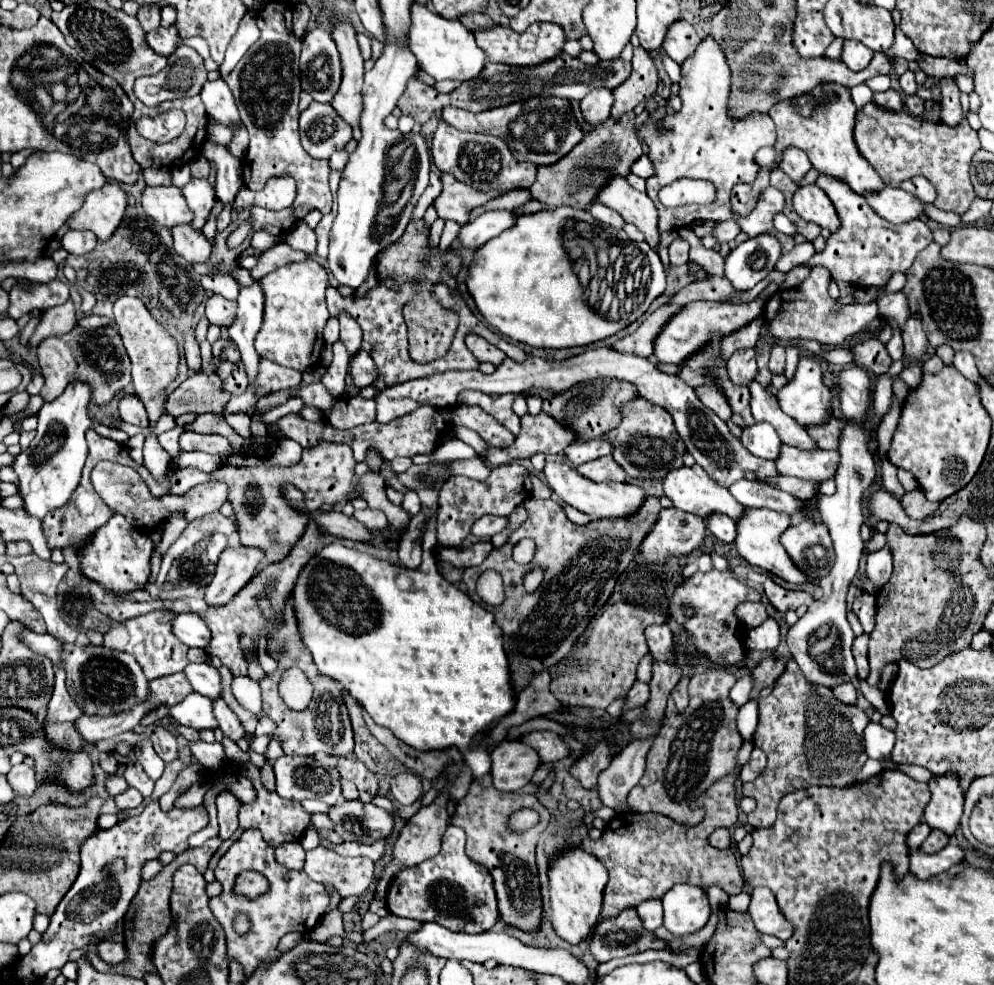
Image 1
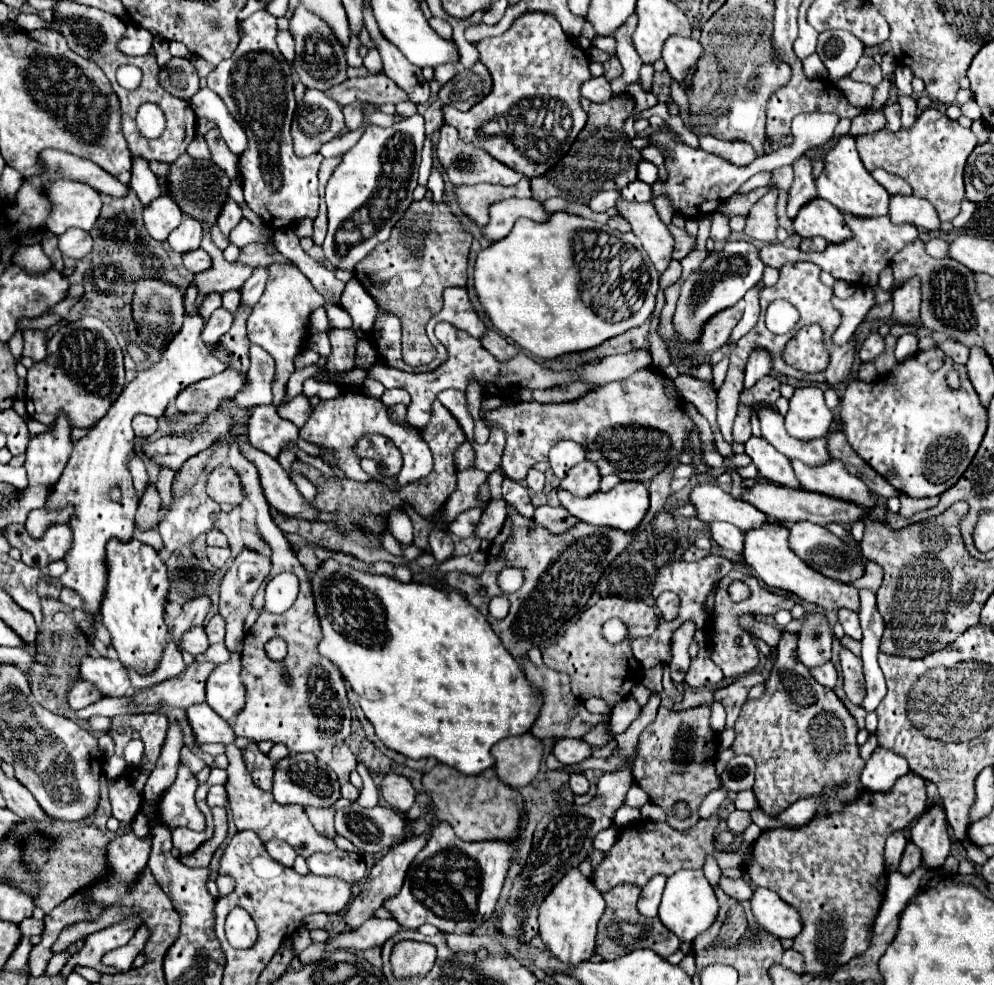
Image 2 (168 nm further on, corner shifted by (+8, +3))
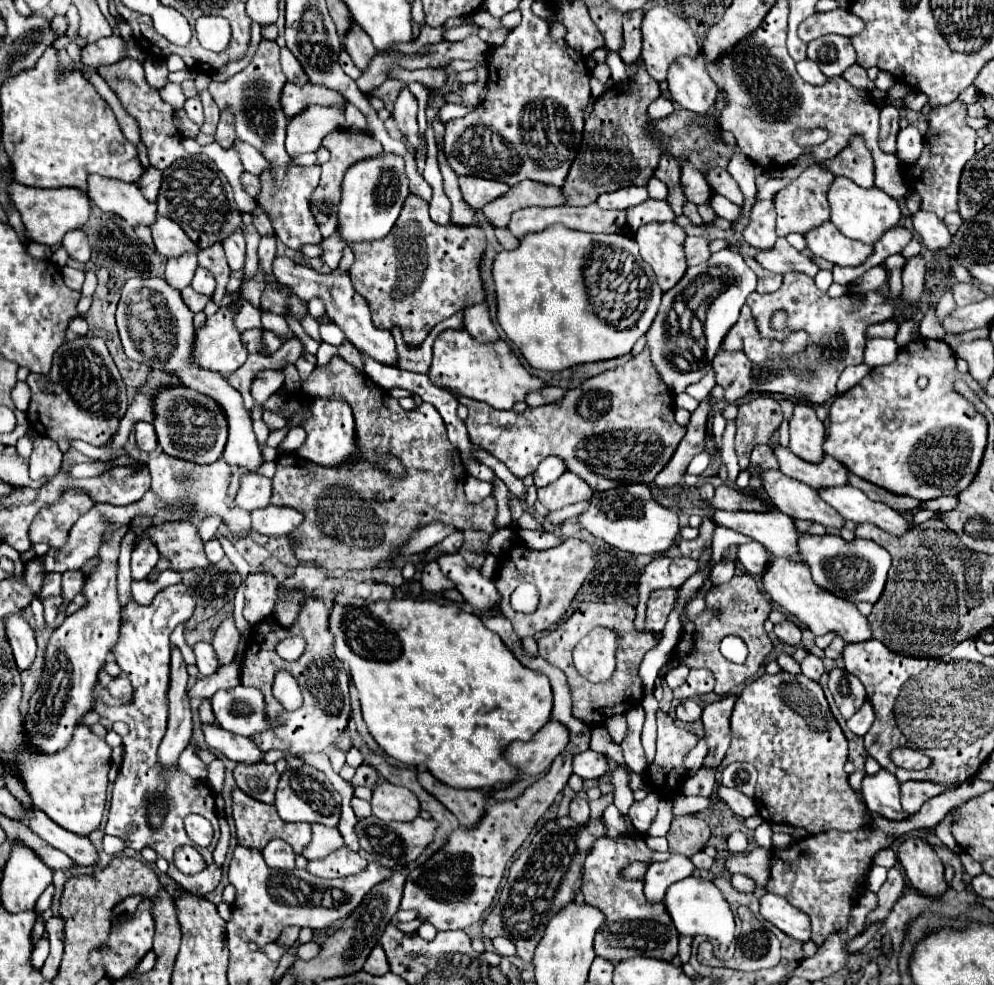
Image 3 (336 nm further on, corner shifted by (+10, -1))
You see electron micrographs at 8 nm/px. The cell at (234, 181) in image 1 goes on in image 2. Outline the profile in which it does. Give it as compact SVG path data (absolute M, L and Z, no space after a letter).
M228 198L226 200L226 204L224 204L224 208L222 208L222 212L220 212L220 216L218 216L218 228L224 232L224 236L228 238L230 236L230 232L232 232L232 228L236 228L236 224L242 220L242 214L240 214L240 208L238 208L238 204L232 200L232 198Z

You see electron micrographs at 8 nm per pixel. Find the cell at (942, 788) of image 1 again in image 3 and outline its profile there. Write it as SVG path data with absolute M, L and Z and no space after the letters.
M906 838L898 846L898 860L908 882L916 890L928 896L940 896L946 892L948 884L944 880L944 864L930 842L922 838Z

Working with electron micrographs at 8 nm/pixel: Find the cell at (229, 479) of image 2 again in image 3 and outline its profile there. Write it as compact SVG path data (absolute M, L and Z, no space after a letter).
M244 474L240 478L238 492L234 496L234 504L242 510L256 510L270 504L272 496L272 480L260 474Z

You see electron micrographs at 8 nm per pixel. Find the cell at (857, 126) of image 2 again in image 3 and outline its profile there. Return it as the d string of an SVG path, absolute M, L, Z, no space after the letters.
M854 134L844 150L838 152L832 160L820 164L822 168L830 170L834 176L848 176L862 188L874 186L874 168L872 168L872 154L866 148L862 136Z

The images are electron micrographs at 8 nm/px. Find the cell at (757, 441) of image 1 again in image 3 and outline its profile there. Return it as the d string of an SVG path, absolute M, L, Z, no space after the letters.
M762 470L760 474L764 492L770 496L774 506L792 518L814 520L826 528L840 528L844 518L830 508L814 488L802 484L800 480L790 480L790 476L780 470Z

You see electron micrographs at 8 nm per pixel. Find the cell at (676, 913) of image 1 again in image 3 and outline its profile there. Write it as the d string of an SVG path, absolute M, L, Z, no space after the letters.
M688 876L684 880L674 882L666 890L664 906L666 906L666 912L672 918L678 934L682 934L682 936L702 934L702 936L718 940L722 948L728 948L730 942L734 940L734 916L728 908L728 902L722 896L722 892L710 880Z

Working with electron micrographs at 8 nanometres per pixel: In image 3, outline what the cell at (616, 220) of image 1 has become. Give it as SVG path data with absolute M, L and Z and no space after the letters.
M630 186L630 188L620 188L620 190L614 190L614 192L606 192L602 196L598 196L596 204L604 210L624 210L628 206L634 206L634 204L640 204L642 200L648 198L648 192L646 188L636 188L636 186Z

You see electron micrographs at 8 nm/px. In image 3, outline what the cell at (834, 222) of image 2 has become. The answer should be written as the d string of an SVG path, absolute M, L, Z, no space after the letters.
M830 220L806 232L804 240L806 248L814 256L822 256L840 266L858 266L872 252L872 246L866 246L858 240L844 236Z

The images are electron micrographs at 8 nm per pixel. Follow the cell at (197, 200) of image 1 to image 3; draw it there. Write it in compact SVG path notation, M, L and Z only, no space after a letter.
M186 252L182 256L170 258L166 262L166 280L172 288L186 288L194 276L194 268L198 266L196 262L196 252Z

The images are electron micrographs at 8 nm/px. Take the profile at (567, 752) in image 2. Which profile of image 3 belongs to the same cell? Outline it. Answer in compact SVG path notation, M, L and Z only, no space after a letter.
M584 750L580 754L574 756L572 760L574 766L574 774L578 774L580 778L600 778L604 774L608 774L608 760L606 756L594 752L594 750Z

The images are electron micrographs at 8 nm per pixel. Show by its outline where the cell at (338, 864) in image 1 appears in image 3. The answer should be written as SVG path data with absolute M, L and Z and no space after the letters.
M348 846L338 848L326 858L308 862L308 872L320 878L342 878L342 876L358 874L364 868L366 868L366 860L358 852L352 852Z

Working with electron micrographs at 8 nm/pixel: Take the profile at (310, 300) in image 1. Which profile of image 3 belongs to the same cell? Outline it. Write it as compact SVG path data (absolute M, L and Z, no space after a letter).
M278 284L278 288L266 286L260 300L262 312L274 312L280 316L292 314L296 320L302 320L308 312L308 304L300 300L286 284Z

